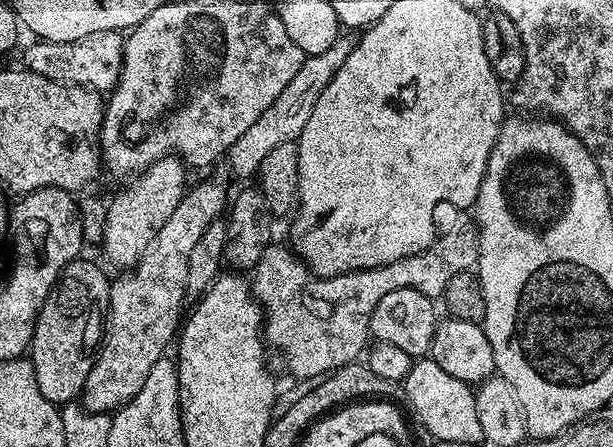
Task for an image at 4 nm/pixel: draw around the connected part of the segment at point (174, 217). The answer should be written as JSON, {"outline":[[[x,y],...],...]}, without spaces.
{"outline":[[[203,180],[196,188],[184,191],[183,201],[173,210],[169,222],[161,226],[149,250],[134,268],[112,283],[103,338],[81,397],[82,407],[88,412],[111,414],[122,408],[145,386],[153,362],[164,359],[163,351],[176,339],[181,324],[179,311],[187,300],[189,253],[208,226],[224,215],[228,204],[226,186],[215,180]]]}

